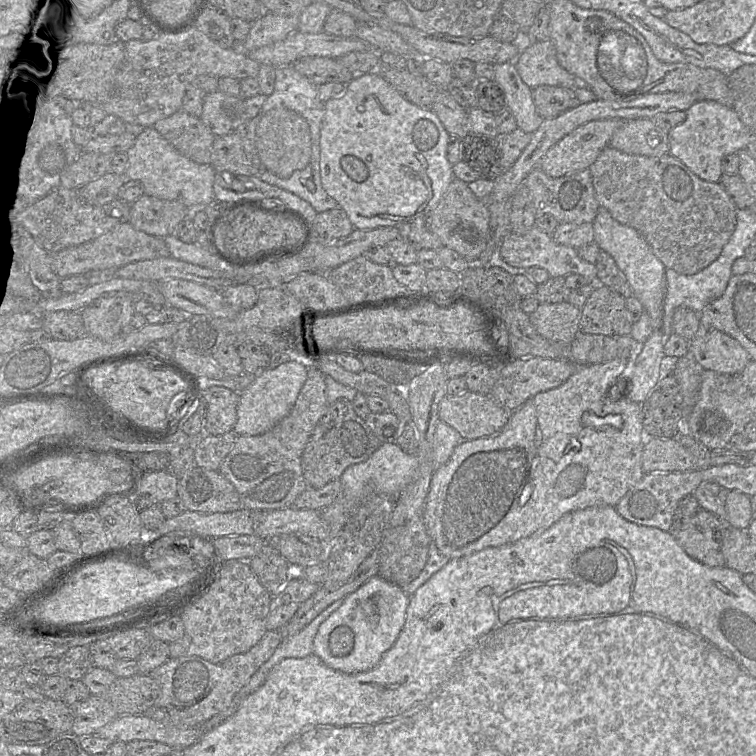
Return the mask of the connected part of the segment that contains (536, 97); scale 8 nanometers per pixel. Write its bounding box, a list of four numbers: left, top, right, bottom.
[532,86,579,119]

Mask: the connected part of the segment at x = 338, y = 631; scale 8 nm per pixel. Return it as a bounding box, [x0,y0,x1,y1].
[312,575,410,674]

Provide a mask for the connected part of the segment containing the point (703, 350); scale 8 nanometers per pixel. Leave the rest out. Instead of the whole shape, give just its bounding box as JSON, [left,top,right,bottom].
[689,329,752,374]

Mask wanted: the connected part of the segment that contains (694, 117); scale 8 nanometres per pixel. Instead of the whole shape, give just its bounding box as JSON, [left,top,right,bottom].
[667,100,753,183]

